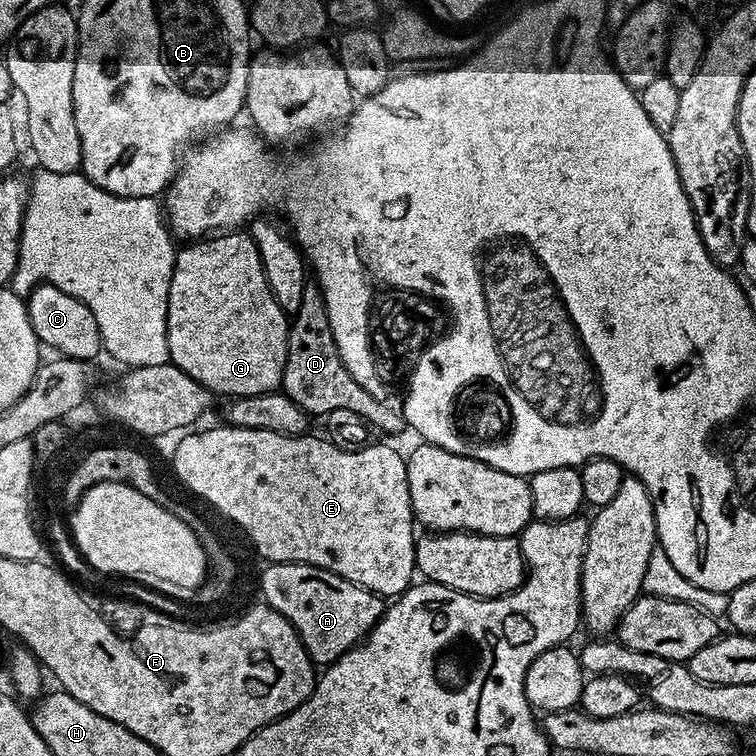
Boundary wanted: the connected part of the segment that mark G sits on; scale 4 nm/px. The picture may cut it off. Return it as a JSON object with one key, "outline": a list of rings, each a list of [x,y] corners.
{"outline":[[[229,230],[197,239],[195,242],[185,243],[183,247],[176,254],[176,265],[170,278],[170,294],[168,295],[168,355],[171,363],[178,365],[186,374],[190,374],[190,378],[197,380],[209,392],[213,394],[221,392],[224,398],[277,391],[284,383],[290,320],[282,310],[282,306],[278,306],[278,302],[274,302],[274,294],[270,294],[270,286],[266,282],[266,274],[262,270],[262,258],[258,258],[258,246],[252,241],[251,235],[244,230]]]}

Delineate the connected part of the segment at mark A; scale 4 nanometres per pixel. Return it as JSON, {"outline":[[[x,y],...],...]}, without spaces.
{"outline":[[[273,564],[260,576],[263,603],[282,614],[294,626],[308,657],[317,666],[327,666],[346,654],[380,621],[386,604],[374,592],[309,564]]]}

